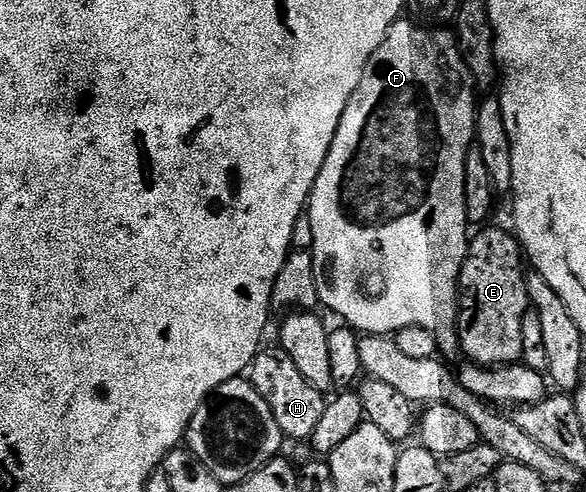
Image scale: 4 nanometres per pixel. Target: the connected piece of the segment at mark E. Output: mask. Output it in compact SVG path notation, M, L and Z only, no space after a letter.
M484 229L477 237L475 234L460 269L456 332L460 334L460 353L474 365L514 365L522 358L522 319L530 308L526 257L519 240L508 233L504 229Z

